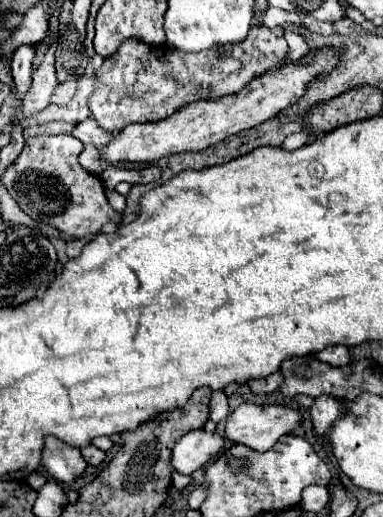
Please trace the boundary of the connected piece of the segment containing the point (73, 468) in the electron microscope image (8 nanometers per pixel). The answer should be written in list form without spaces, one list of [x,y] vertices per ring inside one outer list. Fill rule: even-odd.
[[[46,435],[42,449],[42,467],[56,481],[74,481],[86,469],[86,461],[80,455],[80,449]]]

